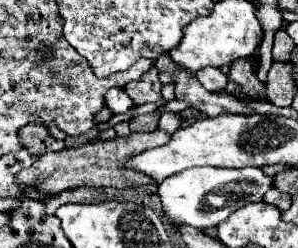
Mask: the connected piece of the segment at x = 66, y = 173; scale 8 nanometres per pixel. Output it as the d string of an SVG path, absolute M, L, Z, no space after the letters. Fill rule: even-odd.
M154 130L148 134L130 134L128 138L114 138L114 140L94 140L78 148L64 148L60 152L46 152L34 160L30 168L22 168L16 174L22 186L32 186L40 194L60 194L62 190L72 190L80 186L110 186L110 188L130 188L136 184L152 184L152 180L140 172L126 170L124 162L134 154L140 154L148 148L162 146L170 140L170 136L162 130ZM40 178L44 182L40 182Z

